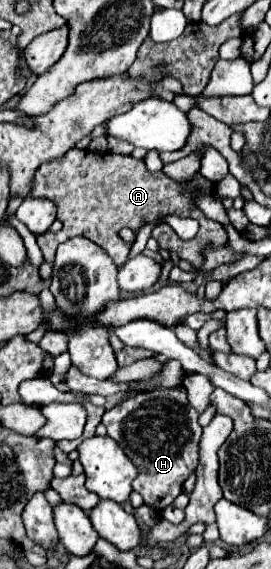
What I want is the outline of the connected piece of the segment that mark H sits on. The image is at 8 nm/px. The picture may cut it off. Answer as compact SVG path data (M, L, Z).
M168 388L142 392L122 404L110 408L102 416L102 424L108 436L114 438L126 456L136 464L138 476L132 488L142 494L144 502L150 504L158 514L162 508L174 502L182 492L184 480L196 470L198 464L198 442L202 426L198 424L198 410L190 406L186 388Z

